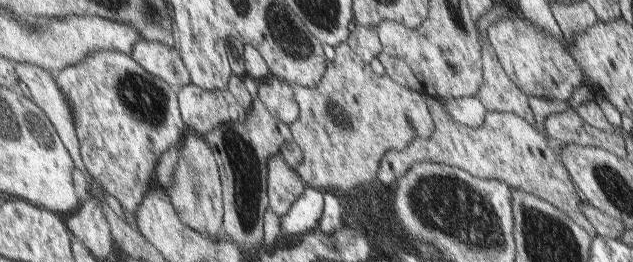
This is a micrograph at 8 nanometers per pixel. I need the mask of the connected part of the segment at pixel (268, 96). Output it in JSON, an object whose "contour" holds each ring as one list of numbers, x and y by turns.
{"contour":[[273,76,266,81,258,81,257,86,257,95,261,99,262,105,272,115,288,125,298,121,300,118,299,101,296,99,294,88,290,86,290,83]]}

